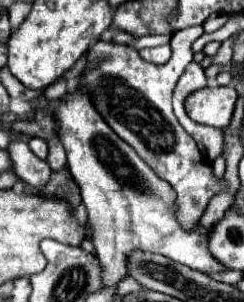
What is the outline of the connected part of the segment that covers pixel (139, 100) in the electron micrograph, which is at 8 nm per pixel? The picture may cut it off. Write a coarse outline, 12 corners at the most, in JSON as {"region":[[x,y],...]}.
{"region":[[203,26],[163,66],[99,40],[85,72],[103,120],[177,194],[185,232],[225,186],[171,108]]}

